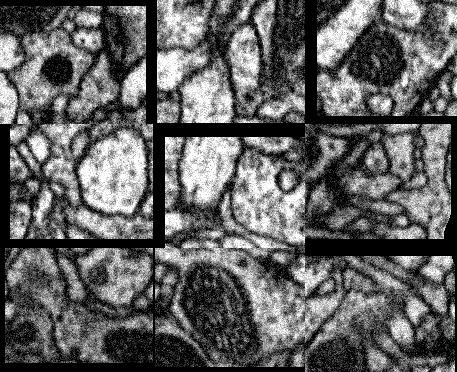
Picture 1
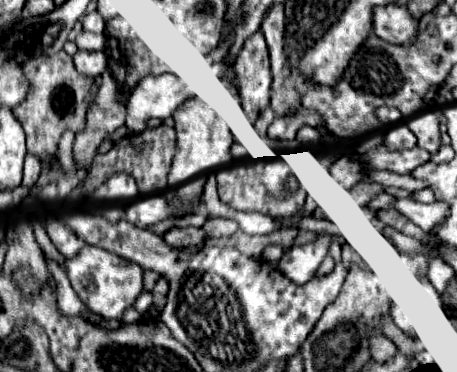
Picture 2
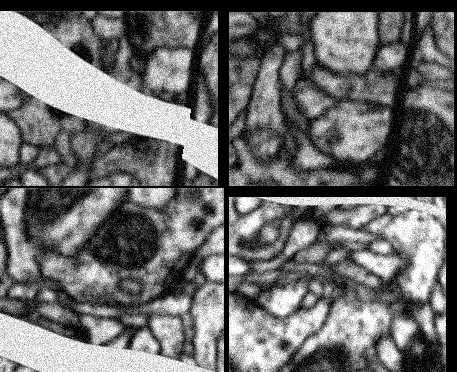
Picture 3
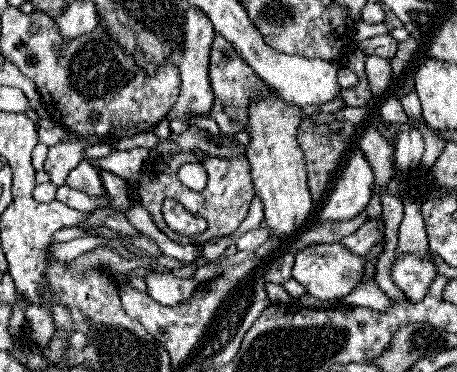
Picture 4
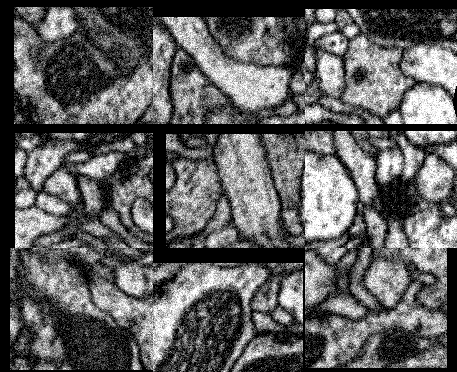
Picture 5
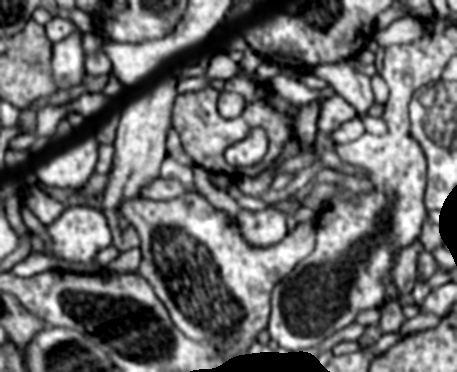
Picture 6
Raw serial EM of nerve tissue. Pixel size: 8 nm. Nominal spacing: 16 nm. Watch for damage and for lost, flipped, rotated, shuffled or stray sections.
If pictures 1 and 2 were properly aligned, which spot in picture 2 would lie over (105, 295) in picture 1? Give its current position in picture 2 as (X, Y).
(96, 306)

